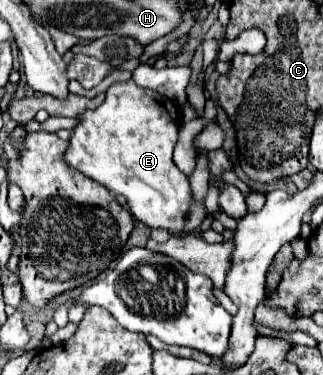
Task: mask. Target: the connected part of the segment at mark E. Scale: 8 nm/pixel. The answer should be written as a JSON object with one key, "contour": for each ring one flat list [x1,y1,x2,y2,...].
{"contour":[[133,81,117,83,107,91,107,97,101,107,93,111,85,111,81,123,71,131,67,163,87,177,105,185,111,193,123,195,131,207,131,213,137,221,147,225,149,229,165,229,171,235,181,235,183,225,193,203,193,193,189,185,189,177,181,173,173,163,173,147,177,143,179,123,177,123,177,107,173,101,151,89,141,89]]}

